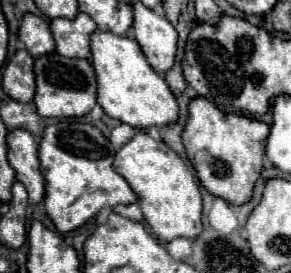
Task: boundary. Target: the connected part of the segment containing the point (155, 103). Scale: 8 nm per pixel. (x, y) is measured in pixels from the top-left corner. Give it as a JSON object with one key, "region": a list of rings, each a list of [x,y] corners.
{"region":[[[109,31],[91,33],[91,57],[89,57],[95,77],[97,77],[97,103],[103,111],[135,129],[145,129],[151,125],[169,125],[177,121],[179,107],[161,75],[157,75],[145,61],[145,55],[135,39],[121,37]]]}

